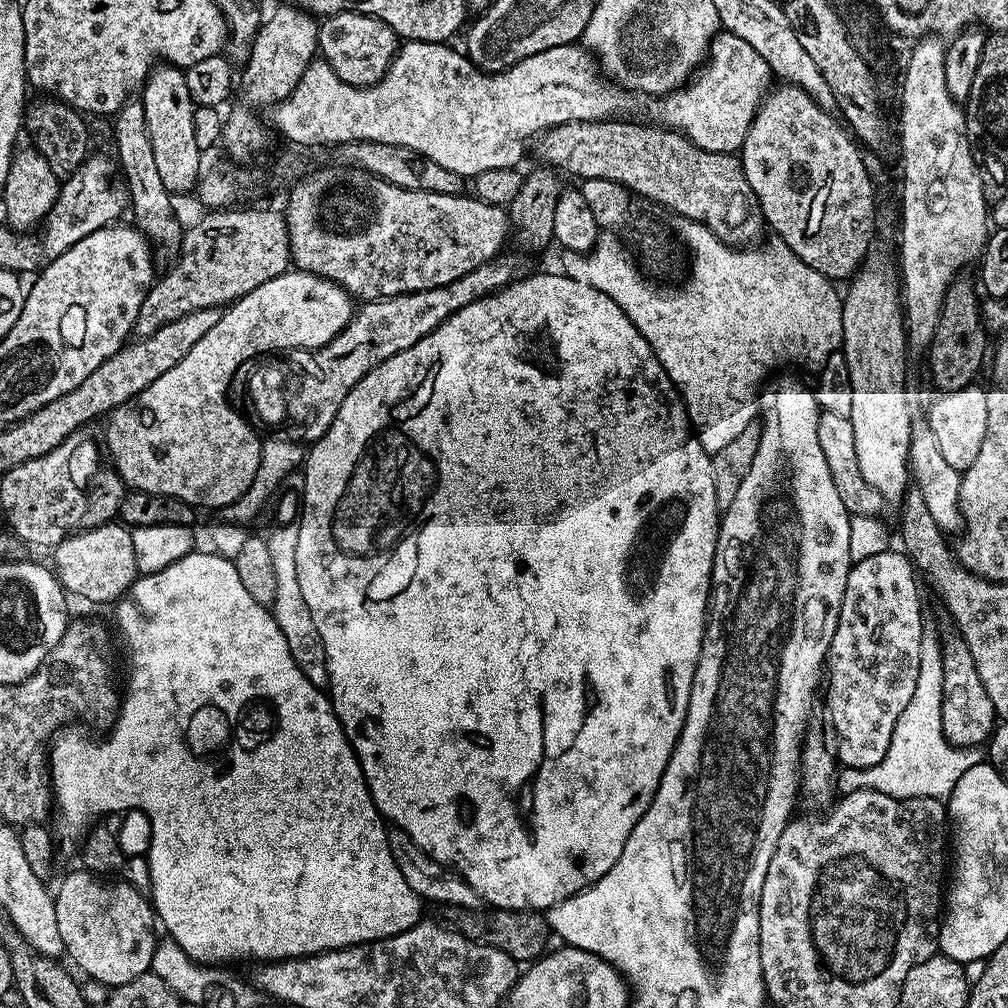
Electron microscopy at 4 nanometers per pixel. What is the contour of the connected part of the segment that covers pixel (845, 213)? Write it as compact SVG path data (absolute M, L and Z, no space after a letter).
M781 83L764 97L752 119L744 145L738 153L744 165L746 182L756 195L756 202L763 219L773 228L775 235L802 262L806 262L823 276L840 282L851 277L864 263L872 244L872 211L876 208L876 196L872 193L874 180L863 165L861 145L849 129L833 113L814 102L806 90L794 84Z

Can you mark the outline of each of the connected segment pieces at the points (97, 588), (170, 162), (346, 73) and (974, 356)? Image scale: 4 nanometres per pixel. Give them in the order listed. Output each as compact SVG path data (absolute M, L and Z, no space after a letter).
M109 522L97 528L88 528L84 532L77 532L71 536L65 536L64 541L55 545L56 564L54 571L60 587L65 593L81 596L92 604L108 604L120 599L127 592L128 587L136 580L138 575L134 562L134 540L132 529L120 522Z
M176 66L153 67L143 89L142 101L149 126L151 145L154 146L155 163L165 186L172 194L188 192L197 187L201 179L202 151L194 140L194 116L197 105L190 98L184 72Z
M333 12L319 21L319 55L331 66L334 74L347 84L371 84L384 75L390 57L398 44L398 37L376 16L361 12Z
M953 279L946 290L944 305L940 308L940 316L936 319L936 326L926 349L928 364L932 367L932 380L940 392L962 390L977 379L976 371L986 364L984 347L988 340L984 337L986 329L982 323L982 304L979 299L976 301L977 289L974 284L972 289L970 281L960 279Z

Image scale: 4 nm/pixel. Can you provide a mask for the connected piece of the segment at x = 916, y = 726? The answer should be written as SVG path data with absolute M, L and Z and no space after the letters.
M932 630L925 631L922 638L922 654L918 666L918 682L914 685L914 698L902 710L902 718L898 718L898 726L894 726L894 734L890 738L890 750L886 750L886 758L878 762L878 766L869 768L845 768L841 767L835 773L834 784L841 793L856 792L859 788L869 788L882 794L890 794L899 800L914 798L915 796L935 796L947 798L951 796L958 778L970 770L970 766L981 763L982 752L979 747L957 748L944 736L942 730L942 698L944 697L944 649L941 637L936 637Z

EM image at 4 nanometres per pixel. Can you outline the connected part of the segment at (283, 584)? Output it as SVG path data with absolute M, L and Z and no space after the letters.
M299 523L276 524L266 539L270 546L270 558L274 561L274 574L278 577L278 591L274 594L274 602L270 605L272 617L278 622L282 634L286 634L286 642L290 646L290 654L294 654L294 662L314 682L314 686L323 689L328 683L328 667L326 666L326 650L322 646L322 637L318 634L318 626L314 626L314 618L302 599L302 590L298 586L298 530Z

